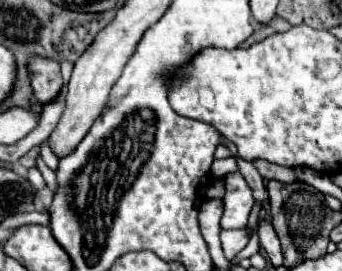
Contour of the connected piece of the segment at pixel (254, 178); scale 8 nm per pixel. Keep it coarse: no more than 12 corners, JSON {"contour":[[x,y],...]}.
{"contour":[[236,159],[256,203],[268,203],[268,191],[256,167]]}

